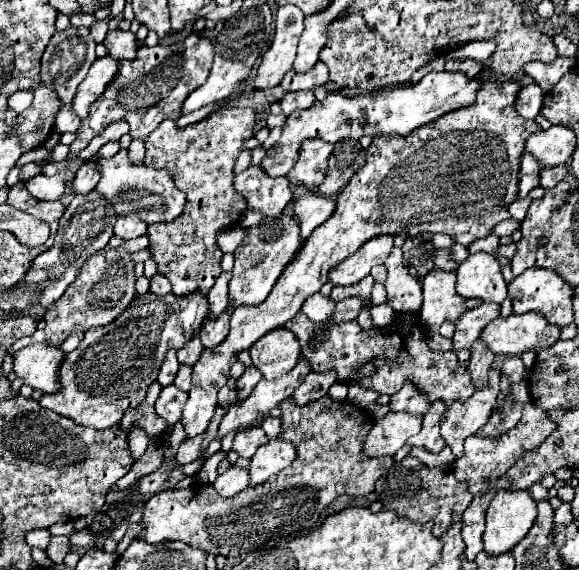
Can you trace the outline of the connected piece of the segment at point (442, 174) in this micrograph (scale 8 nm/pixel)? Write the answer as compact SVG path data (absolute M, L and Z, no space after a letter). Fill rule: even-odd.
M486 81L476 93L476 103L472 107L462 107L460 111L450 111L436 119L436 123L428 123L420 127L420 131L412 131L404 139L374 139L366 151L366 163L356 175L348 181L348 185L338 193L336 211L332 219L326 219L312 235L302 243L298 255L286 265L280 279L272 287L268 299L254 307L236 307L230 313L230 333L220 343L220 347L204 349L200 361L192 367L192 387L188 391L188 401L184 405L184 431L188 437L196 437L204 433L208 427L210 417L216 409L216 395L228 381L228 371L236 363L236 355L244 349L250 349L262 335L268 331L282 327L290 321L302 307L302 303L320 291L326 283L328 269L336 263L344 261L348 255L356 253L368 239L376 235L392 235L392 237L408 237L408 235L422 235L422 233L446 233L456 243L468 247L472 241L480 237L488 237L492 227L504 219L510 219L508 205L516 201L518 189L518 167L520 155L524 153L524 141L530 133L542 131L542 127L532 121L524 119L516 111L520 83L518 81Z

